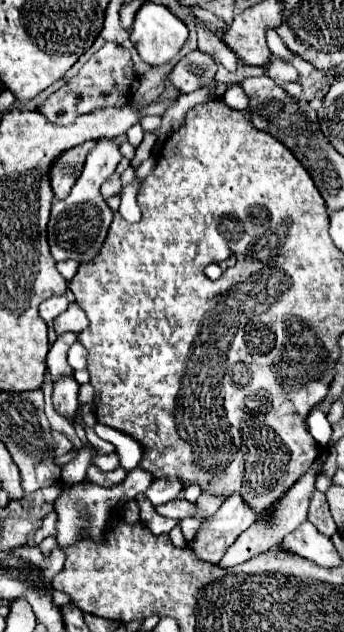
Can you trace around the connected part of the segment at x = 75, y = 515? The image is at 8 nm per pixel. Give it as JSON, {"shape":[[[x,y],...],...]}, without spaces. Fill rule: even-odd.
{"shape":[[[135,467],[133,471],[127,473],[123,483],[113,485],[113,487],[99,487],[99,485],[85,483],[85,485],[73,485],[73,487],[65,489],[63,495],[53,505],[53,511],[57,513],[57,543],[61,547],[67,547],[81,537],[91,537],[95,541],[101,541],[105,521],[109,519],[107,507],[113,509],[113,507],[117,507],[129,499],[135,499],[139,493],[143,493],[151,485],[151,481],[153,481],[153,475],[149,475],[149,471],[143,471],[143,467]],[[87,497],[91,499],[89,507],[85,507]]]}

